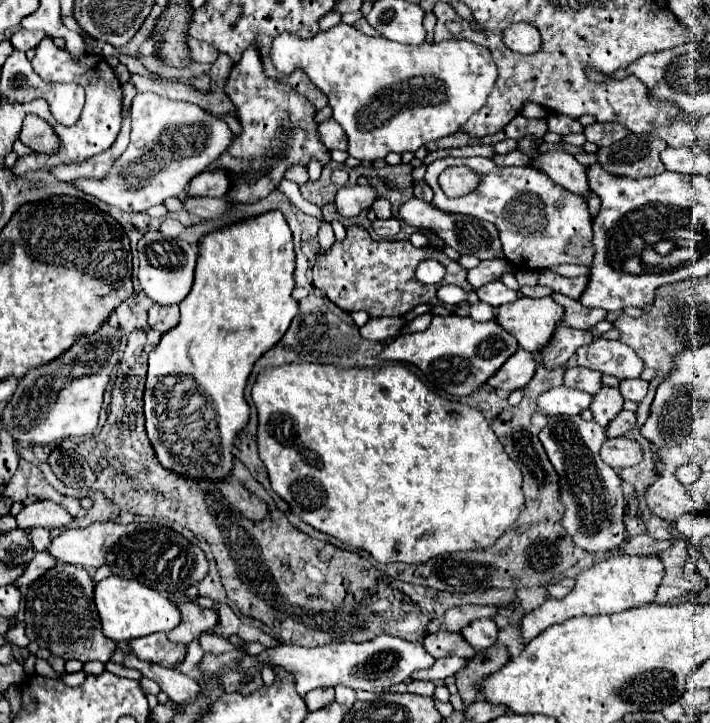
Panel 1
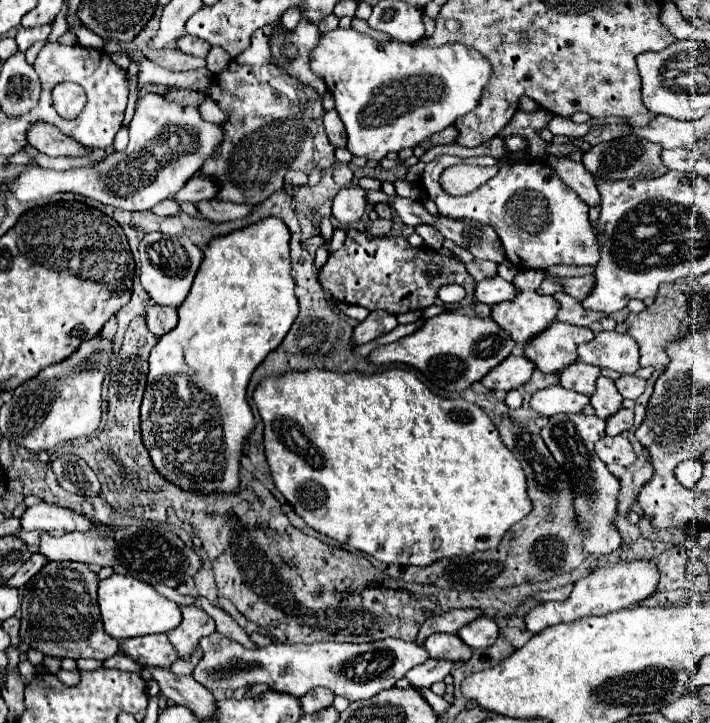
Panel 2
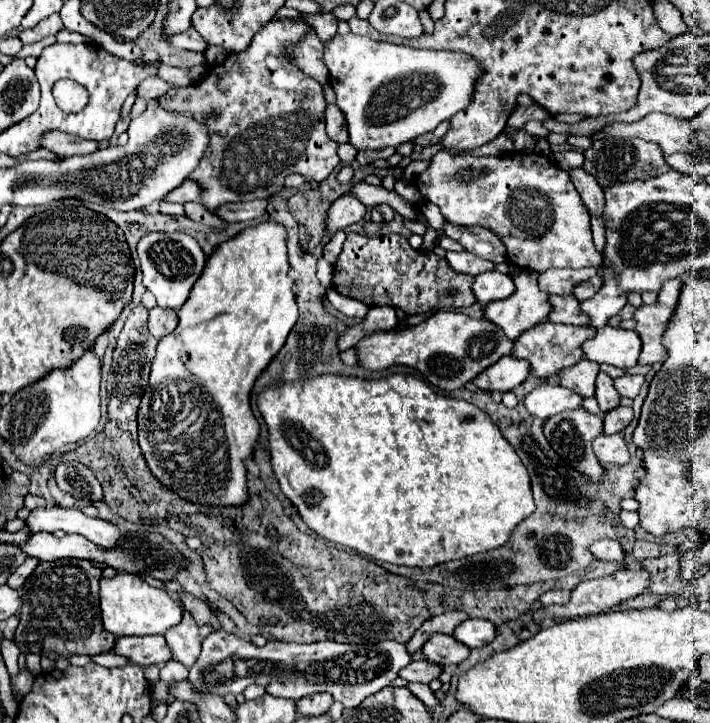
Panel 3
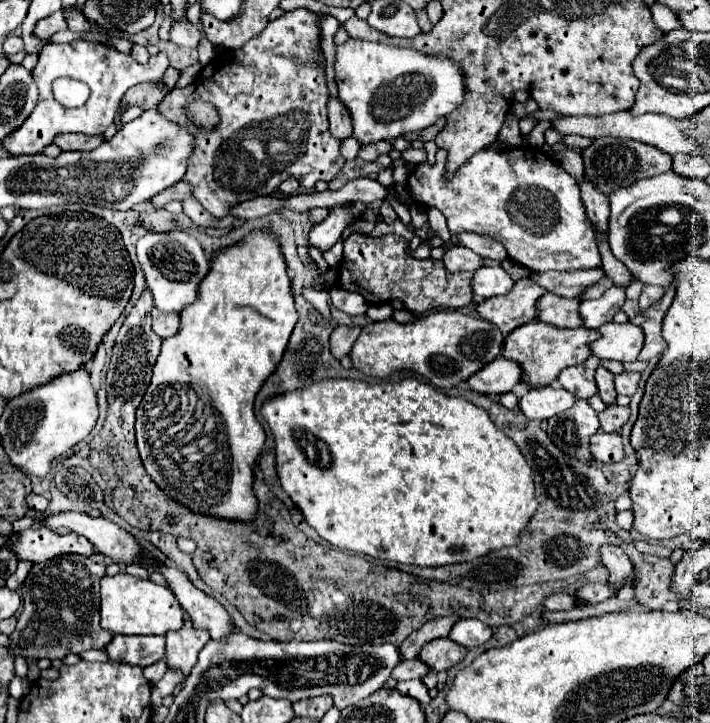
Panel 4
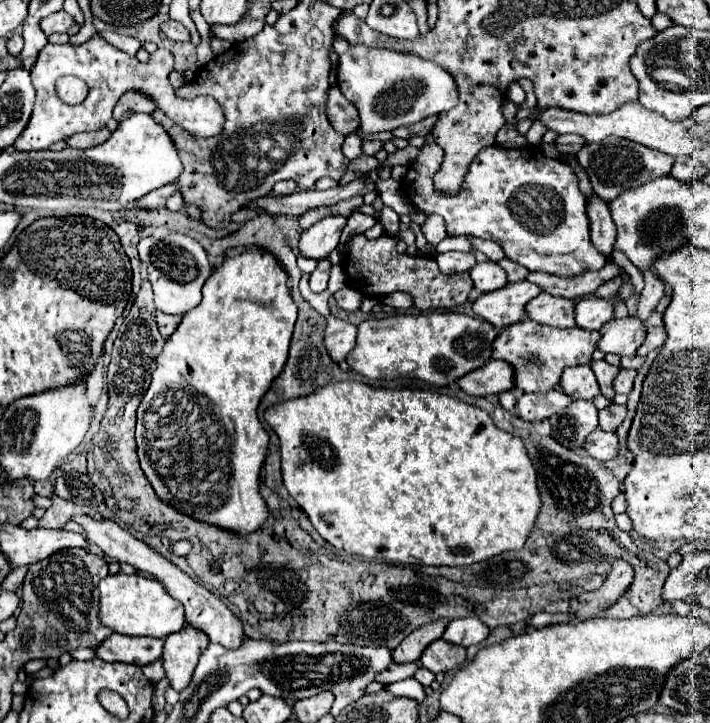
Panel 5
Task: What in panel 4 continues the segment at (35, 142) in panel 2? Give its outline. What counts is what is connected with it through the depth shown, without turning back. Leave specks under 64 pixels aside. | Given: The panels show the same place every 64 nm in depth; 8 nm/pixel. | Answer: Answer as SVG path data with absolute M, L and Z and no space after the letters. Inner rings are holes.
M60 134L56 136L56 140L52 140L52 144L56 144L64 152L72 152L72 150L88 152L98 148L102 142L104 136L84 136L84 134Z

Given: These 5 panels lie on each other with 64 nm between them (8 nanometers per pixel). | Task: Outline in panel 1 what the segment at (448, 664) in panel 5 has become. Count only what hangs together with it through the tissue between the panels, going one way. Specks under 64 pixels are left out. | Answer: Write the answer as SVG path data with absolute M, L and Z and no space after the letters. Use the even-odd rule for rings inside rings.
M432 632L424 638L424 650L434 658L444 656L460 656L460 658L474 658L474 648L460 636L460 632Z

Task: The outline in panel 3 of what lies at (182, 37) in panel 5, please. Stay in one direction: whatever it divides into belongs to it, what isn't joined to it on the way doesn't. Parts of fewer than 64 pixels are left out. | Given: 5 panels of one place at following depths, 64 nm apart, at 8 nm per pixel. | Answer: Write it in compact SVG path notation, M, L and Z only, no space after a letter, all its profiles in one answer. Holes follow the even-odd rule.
M188 28L186 32L172 36L172 40L170 40L170 42L172 42L176 48L192 50L192 52L200 52L200 54L208 48L208 44L204 42L204 38L202 38L194 28Z

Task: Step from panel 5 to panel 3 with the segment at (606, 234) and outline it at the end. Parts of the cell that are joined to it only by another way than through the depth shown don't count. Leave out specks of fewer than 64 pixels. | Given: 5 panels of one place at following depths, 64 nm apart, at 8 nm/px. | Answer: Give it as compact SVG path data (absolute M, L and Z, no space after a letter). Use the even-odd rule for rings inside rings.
M572 168L572 170L568 170L568 176L570 176L572 184L576 186L578 194L582 196L582 202L588 208L588 212L602 216L602 210L604 210L604 192L596 184L596 180L588 172L584 172L584 168Z

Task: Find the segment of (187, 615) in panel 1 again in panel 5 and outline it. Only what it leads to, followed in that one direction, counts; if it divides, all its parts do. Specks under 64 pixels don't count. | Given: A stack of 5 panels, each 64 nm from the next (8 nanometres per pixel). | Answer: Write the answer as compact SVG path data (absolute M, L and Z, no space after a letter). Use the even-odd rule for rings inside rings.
M190 624L176 634L170 634L164 642L164 670L170 678L170 686L180 692L190 684L192 672L198 664L198 656L208 646L208 636Z

